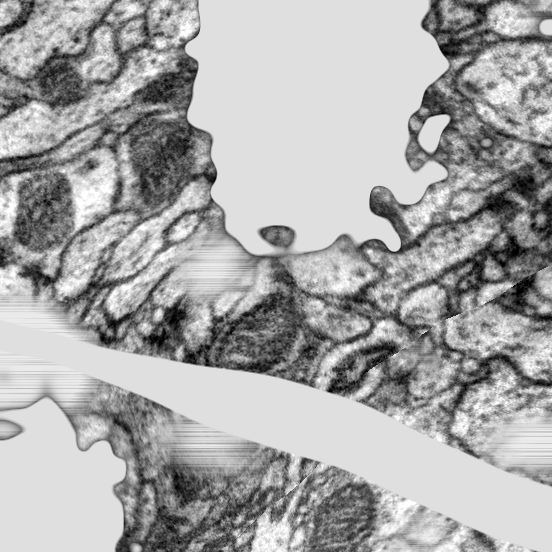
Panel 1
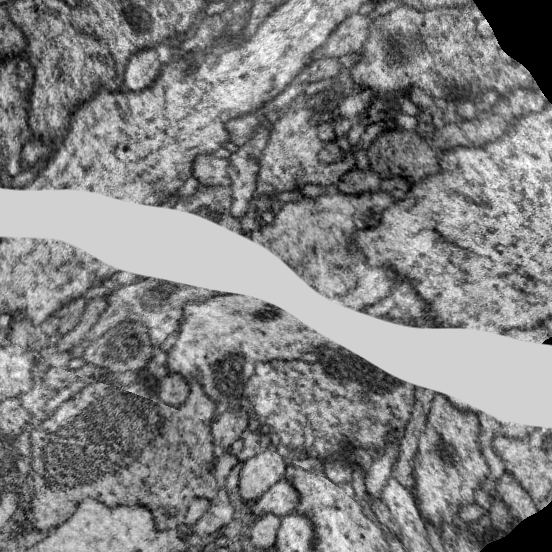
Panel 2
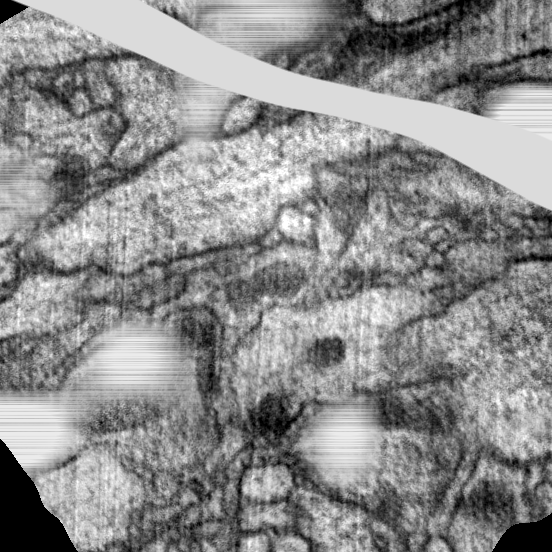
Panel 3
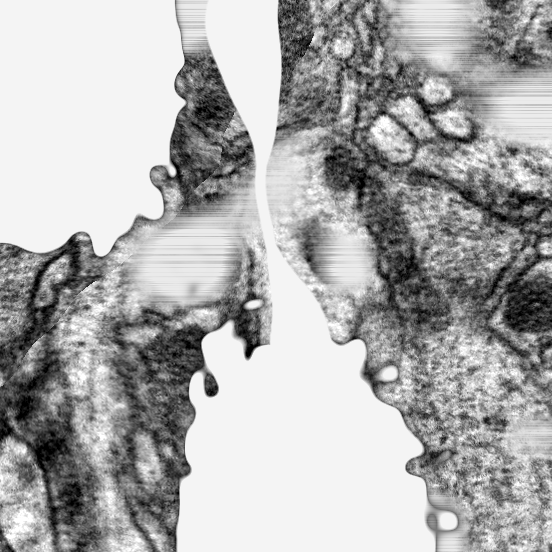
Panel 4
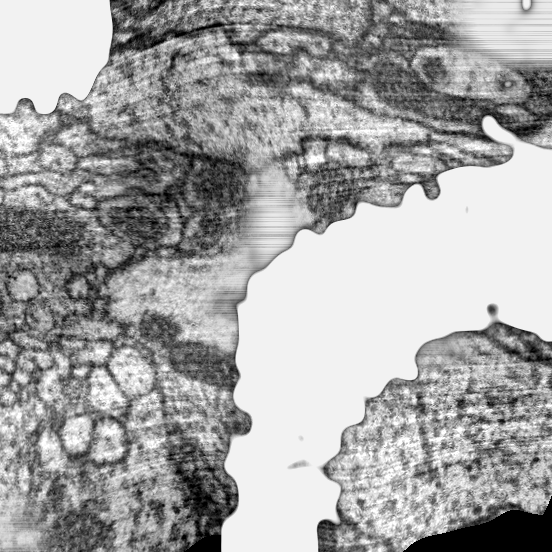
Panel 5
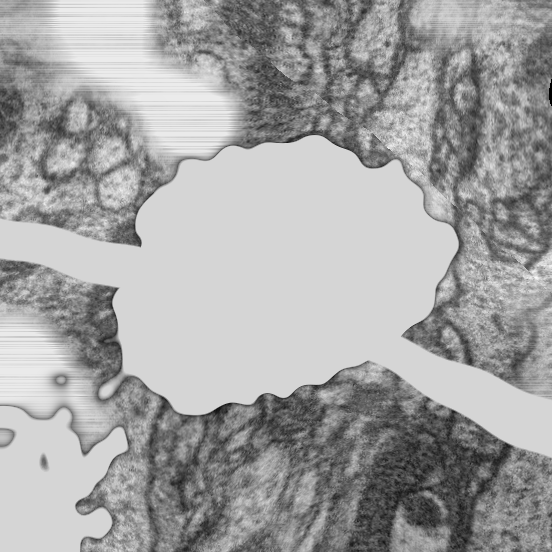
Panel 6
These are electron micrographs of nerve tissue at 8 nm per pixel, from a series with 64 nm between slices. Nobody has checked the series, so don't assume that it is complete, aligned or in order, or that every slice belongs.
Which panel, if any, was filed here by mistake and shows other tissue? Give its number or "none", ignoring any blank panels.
1

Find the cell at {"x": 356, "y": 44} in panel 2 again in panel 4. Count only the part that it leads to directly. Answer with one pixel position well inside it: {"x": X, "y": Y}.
{"x": 151, "y": 470}

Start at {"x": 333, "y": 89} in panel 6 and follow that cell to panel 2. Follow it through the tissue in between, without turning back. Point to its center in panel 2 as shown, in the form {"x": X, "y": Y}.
{"x": 56, "y": 378}

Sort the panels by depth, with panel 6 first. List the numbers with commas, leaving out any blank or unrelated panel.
6, 5, 4, 3, 2

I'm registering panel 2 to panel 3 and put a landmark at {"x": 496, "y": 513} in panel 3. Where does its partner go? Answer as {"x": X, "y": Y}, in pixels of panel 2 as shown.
{"x": 456, "y": 469}

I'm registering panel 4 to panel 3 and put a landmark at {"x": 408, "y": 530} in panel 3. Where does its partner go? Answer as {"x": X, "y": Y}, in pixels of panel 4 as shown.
{"x": 517, "y": 230}

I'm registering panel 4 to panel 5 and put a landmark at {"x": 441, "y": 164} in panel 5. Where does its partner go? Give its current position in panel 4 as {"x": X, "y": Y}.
{"x": 146, "y": 478}

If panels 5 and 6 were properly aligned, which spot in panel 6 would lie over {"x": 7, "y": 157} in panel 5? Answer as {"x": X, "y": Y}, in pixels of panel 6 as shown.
{"x": 345, "y": 45}

